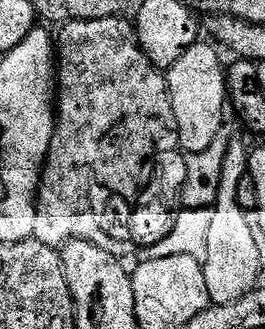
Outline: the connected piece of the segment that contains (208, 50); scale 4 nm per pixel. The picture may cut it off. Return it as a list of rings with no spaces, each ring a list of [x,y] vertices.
[[[197,43],[192,45],[178,63],[174,63],[172,68],[167,70],[168,90],[170,91],[170,103],[174,107],[174,119],[176,120],[176,130],[180,136],[180,147],[185,154],[206,151],[210,143],[225,128],[224,109],[226,113],[226,102],[228,101],[228,82],[226,80],[225,62],[220,62],[217,46],[212,43]]]

